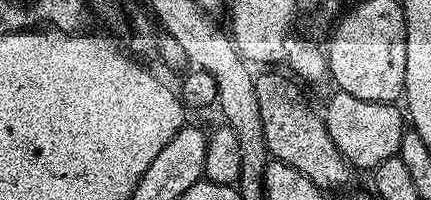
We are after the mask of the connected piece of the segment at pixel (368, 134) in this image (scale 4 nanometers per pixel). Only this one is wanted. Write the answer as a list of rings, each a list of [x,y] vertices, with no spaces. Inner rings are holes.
[[[339,91],[333,94],[328,106],[322,109],[324,126],[330,139],[334,139],[334,147],[338,147],[349,165],[357,170],[371,171],[378,167],[378,163],[386,163],[386,159],[399,154],[402,135],[406,131],[406,117],[401,110],[400,113],[396,110],[395,104],[357,99],[354,95]]]

